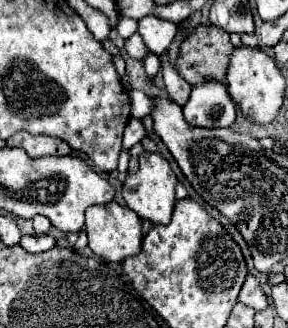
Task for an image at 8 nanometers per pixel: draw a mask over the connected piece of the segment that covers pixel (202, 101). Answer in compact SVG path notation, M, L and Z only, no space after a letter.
M217 82L195 86L189 102L183 106L185 120L203 128L229 128L235 122L235 104L227 88Z

